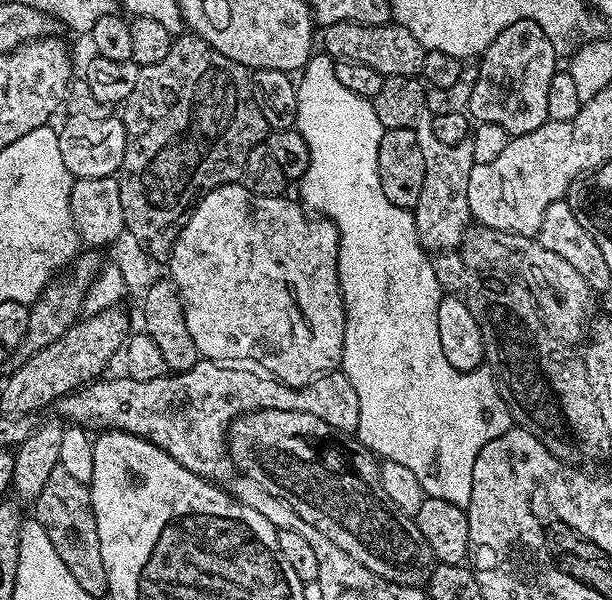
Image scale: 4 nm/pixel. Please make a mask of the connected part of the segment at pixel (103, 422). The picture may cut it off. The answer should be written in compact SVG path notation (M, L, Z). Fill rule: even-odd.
M202 359L194 367L190 367L190 371L185 373L172 373L160 378L150 379L146 382L140 382L127 375L121 377L112 377L109 381L105 379L97 379L79 389L75 393L66 393L59 401L55 402L54 409L61 413L59 416L65 422L71 423L73 426L83 426L88 431L111 431L113 429L120 429L124 433L133 433L142 439L146 439L150 443L157 445L162 451L166 451L166 455L170 455L174 459L178 459L178 463L182 463L182 467L186 467L186 471L197 471L198 463L196 461L204 461L208 457L208 445L216 445L225 440L228 436L228 427L231 425L235 417L239 417L241 413L252 413L256 409L281 409L282 411L306 411L310 415L314 415L318 419L322 419L326 423L330 423L330 427L335 429L342 429L345 431L355 430L358 423L358 395L354 391L354 387L350 383L350 379L343 373L343 371L333 371L331 373L321 373L320 376L315 377L309 385L301 385L295 389L291 385L282 385L275 377L269 375L267 372L261 371L256 367L241 367L236 363L221 363L219 361L209 361Z

